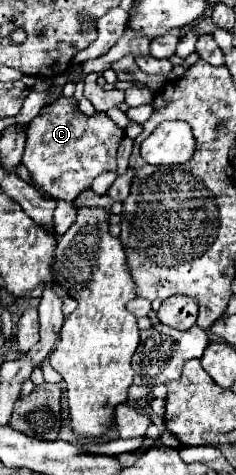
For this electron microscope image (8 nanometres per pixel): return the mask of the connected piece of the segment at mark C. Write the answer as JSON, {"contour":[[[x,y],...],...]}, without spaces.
{"contour":[[[67,97],[43,107],[27,125],[27,145],[21,161],[29,169],[31,183],[41,193],[63,201],[75,201],[79,193],[91,189],[97,175],[117,169],[117,147],[125,137],[123,129],[119,129],[105,113],[87,117],[75,109],[77,101]]]}

